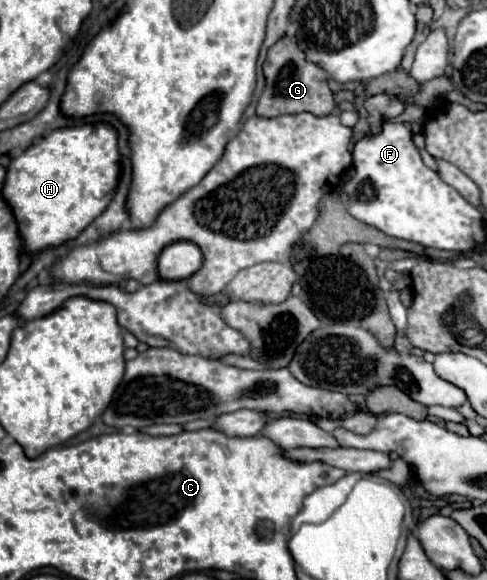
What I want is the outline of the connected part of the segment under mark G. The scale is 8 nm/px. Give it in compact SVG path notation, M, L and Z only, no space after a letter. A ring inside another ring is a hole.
M283 38L275 46L271 46L267 54L267 62L263 64L265 72L265 90L257 104L257 116L279 116L279 114L297 114L297 112L311 112L315 116L331 114L337 106L333 94L327 86L327 74L317 66L305 60L305 54L297 48L295 38Z

